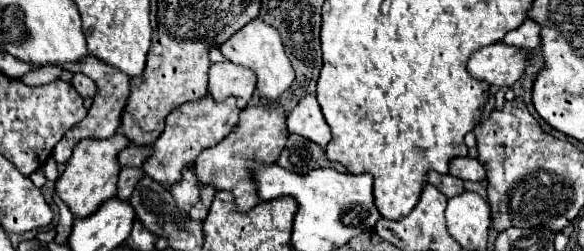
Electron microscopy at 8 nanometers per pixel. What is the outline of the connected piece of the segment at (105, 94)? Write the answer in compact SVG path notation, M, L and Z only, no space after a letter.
M95 56L91 58L85 58L83 62L79 62L81 66L81 72L85 76L89 76L95 84L97 84L97 94L95 94L95 102L93 106L89 108L89 114L83 122L79 122L77 126L73 126L61 140L59 144L55 146L53 150L53 160L55 162L67 162L71 158L71 150L73 146L83 140L83 138L107 138L107 136L113 136L117 130L119 130L119 114L123 114L123 106L127 104L127 94L131 92L129 90L129 76L123 74L121 70L115 70L113 66L97 60Z

